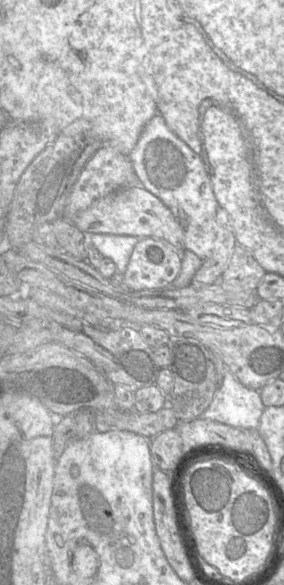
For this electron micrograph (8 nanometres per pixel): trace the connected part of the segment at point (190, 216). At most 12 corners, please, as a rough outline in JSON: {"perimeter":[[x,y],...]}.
{"perimeter":[[157,113],[130,159],[133,183],[184,230],[189,286],[212,255],[220,207],[201,157]]}

